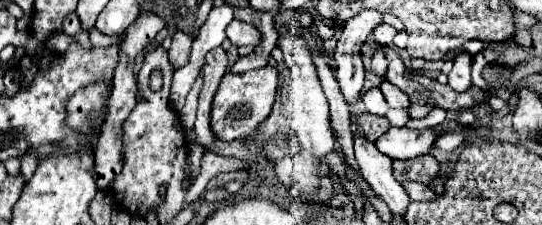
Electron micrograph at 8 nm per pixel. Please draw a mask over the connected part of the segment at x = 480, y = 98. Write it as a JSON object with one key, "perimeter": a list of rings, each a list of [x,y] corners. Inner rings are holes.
{"perimeter":[[[381,47],[381,49],[385,51],[387,63],[389,63],[389,67],[387,67],[387,77],[385,77],[385,79],[391,81],[393,85],[397,85],[401,91],[405,91],[405,93],[409,95],[409,99],[411,99],[409,111],[411,111],[411,117],[413,117],[413,119],[415,119],[415,117],[425,117],[427,111],[429,111],[433,105],[443,107],[443,109],[463,111],[463,109],[471,109],[471,107],[477,107],[477,105],[481,105],[481,103],[487,103],[487,101],[491,99],[491,95],[489,95],[485,89],[477,87],[477,85],[471,85],[471,87],[469,87],[467,91],[463,91],[463,93],[451,89],[449,85],[439,85],[433,77],[427,77],[427,75],[419,75],[419,73],[415,73],[415,71],[409,71],[409,69],[405,67],[405,63],[401,61],[401,57],[399,57],[391,47]]]}

